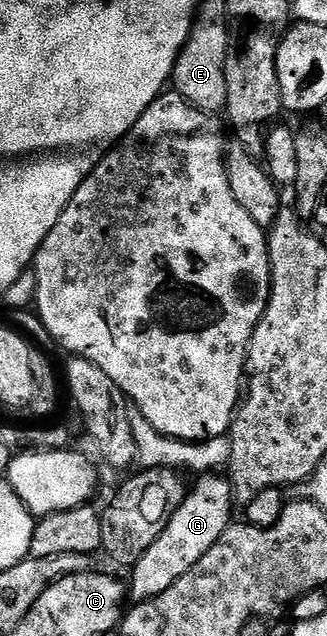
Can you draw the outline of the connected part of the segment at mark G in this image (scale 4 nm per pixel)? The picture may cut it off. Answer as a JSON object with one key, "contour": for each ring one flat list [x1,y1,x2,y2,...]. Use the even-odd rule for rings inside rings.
{"contour":[[202,473,197,479,198,484,183,494,164,533,129,572,128,595,131,600,151,599,164,593,164,589,168,589,172,581,180,581,180,577,184,577,184,573,188,573,188,569,192,569,192,565,196,565,196,561,200,561,200,557,204,557,204,553,208,553,208,549,212,549,212,545,220,541,226,528,230,526,230,514,236,510,236,504,229,478,222,473]]}

